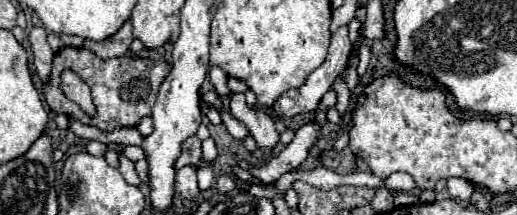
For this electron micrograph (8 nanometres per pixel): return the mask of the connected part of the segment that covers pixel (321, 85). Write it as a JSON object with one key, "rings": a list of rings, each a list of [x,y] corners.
{"rings":[[[340,27],[332,35],[326,61],[316,71],[312,71],[300,87],[288,89],[284,95],[280,95],[280,99],[274,103],[276,115],[282,115],[284,119],[292,119],[296,115],[314,111],[322,95],[332,87],[334,79],[344,71],[348,59],[350,59],[348,27]]]}

